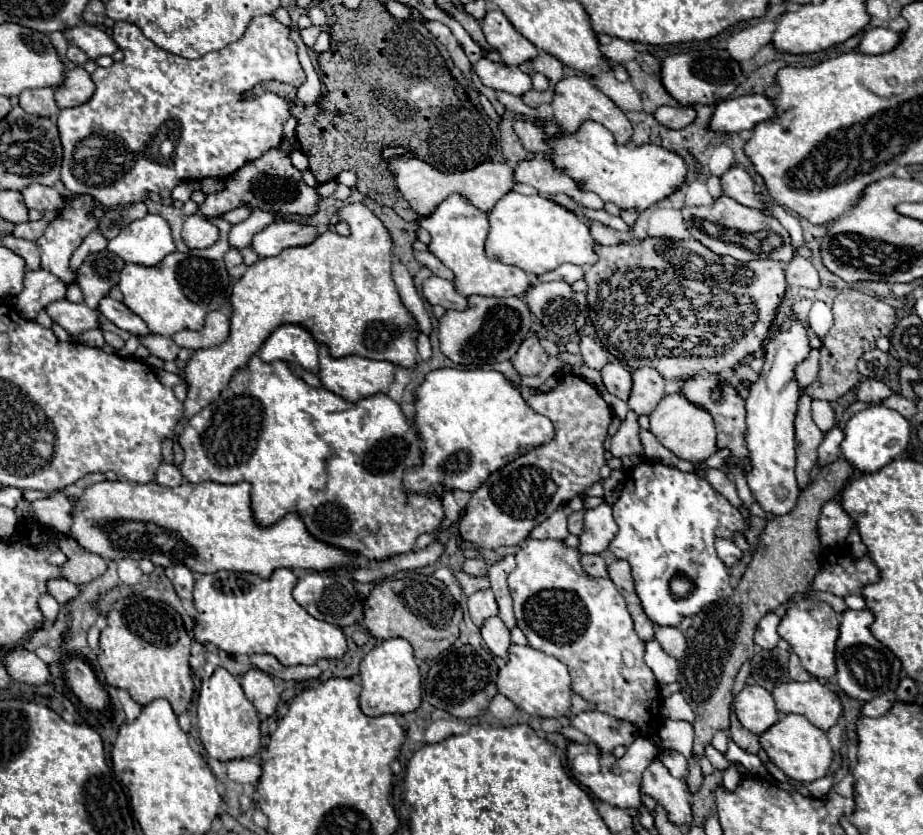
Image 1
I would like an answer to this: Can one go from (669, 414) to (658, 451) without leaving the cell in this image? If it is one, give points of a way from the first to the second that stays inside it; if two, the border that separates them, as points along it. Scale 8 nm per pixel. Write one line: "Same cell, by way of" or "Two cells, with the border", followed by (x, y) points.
Two cells, with the border (649, 429), (676, 456), (684, 460), (700, 463)

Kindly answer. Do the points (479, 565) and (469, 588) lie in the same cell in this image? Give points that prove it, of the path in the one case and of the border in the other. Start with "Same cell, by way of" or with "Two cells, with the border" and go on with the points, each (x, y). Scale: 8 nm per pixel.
Two cells, with the border (462, 571), (466, 574), (469, 574), (470, 576), (475, 577), (487, 576)

